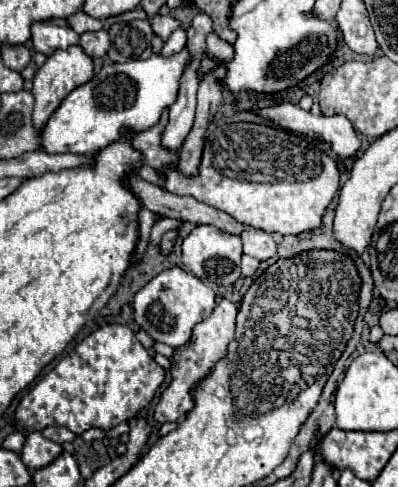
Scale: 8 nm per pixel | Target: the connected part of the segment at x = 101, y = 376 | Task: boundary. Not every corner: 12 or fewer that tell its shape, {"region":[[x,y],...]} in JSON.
{"region":[[126,325],[74,347],[16,427],[110,431],[148,407],[164,369]]}

